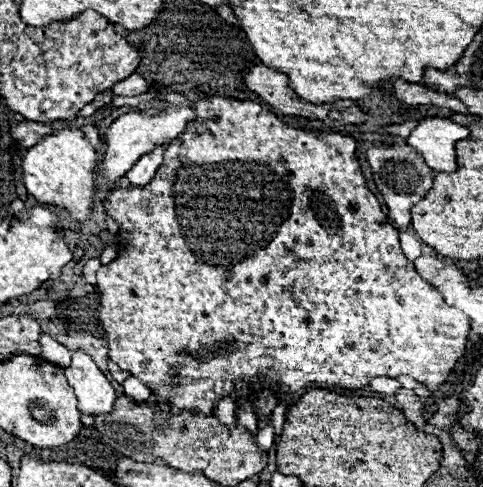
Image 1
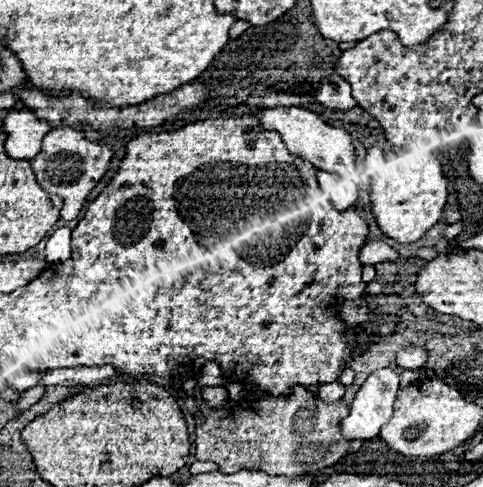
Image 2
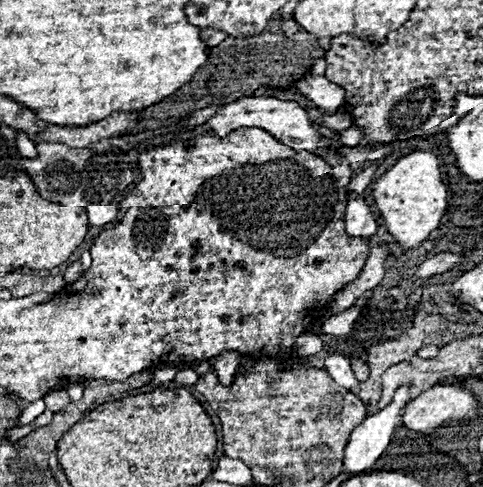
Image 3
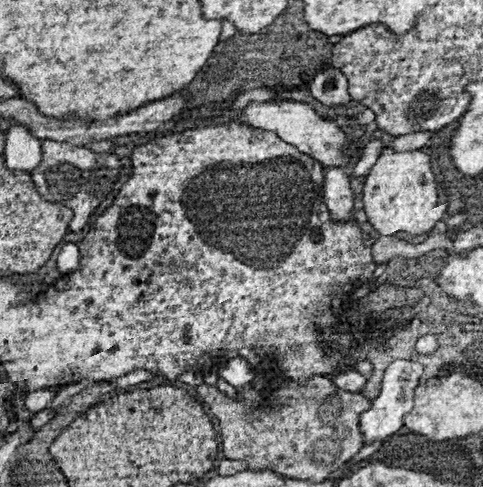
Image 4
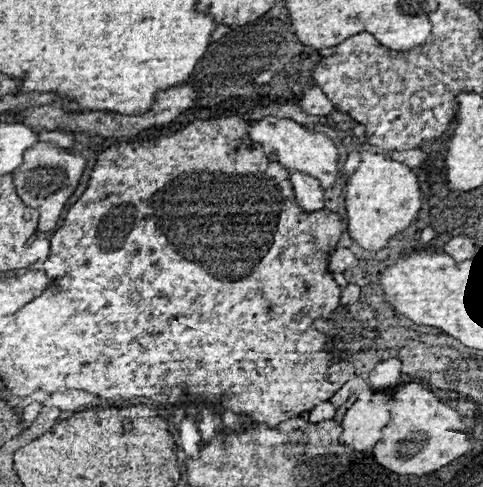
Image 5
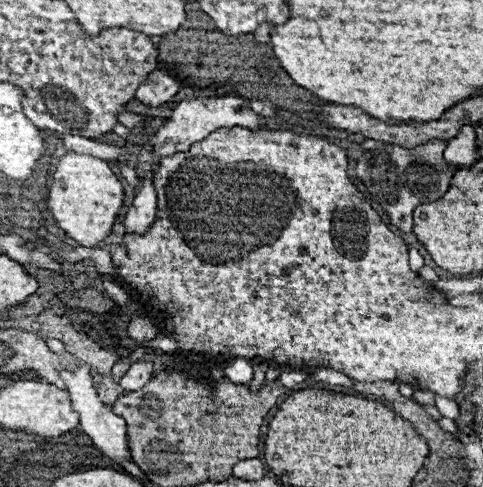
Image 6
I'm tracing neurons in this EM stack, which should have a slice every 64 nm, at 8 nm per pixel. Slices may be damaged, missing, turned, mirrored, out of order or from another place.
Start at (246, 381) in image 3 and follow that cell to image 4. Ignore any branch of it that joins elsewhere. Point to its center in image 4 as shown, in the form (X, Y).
(304, 431)

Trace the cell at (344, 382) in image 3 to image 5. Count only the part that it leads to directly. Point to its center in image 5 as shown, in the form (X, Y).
(325, 411)

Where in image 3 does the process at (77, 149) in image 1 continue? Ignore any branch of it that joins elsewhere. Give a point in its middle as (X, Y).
(411, 200)

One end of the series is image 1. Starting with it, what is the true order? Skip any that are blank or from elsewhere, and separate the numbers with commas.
1, 5, 2, 4, 6, 3

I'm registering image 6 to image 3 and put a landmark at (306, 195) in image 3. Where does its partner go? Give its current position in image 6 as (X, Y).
(193, 199)

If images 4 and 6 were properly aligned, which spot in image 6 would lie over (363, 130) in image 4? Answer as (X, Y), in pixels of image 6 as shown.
(120, 129)

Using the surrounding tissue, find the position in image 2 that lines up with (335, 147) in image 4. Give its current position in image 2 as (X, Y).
(334, 154)

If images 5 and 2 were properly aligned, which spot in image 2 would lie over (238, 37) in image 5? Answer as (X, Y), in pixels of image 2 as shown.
(263, 28)

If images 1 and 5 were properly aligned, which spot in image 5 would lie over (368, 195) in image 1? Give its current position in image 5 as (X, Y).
(80, 201)

